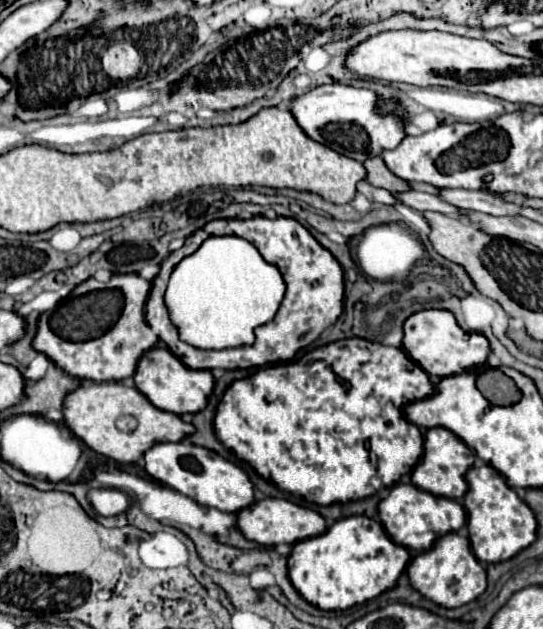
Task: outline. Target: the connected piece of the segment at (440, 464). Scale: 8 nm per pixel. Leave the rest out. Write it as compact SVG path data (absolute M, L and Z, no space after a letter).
M430 428L424 434L424 452L416 466L410 472L410 480L420 490L426 490L434 496L446 496L446 498L462 498L468 490L464 474L474 464L474 454L462 440L458 440L450 430L444 428Z

